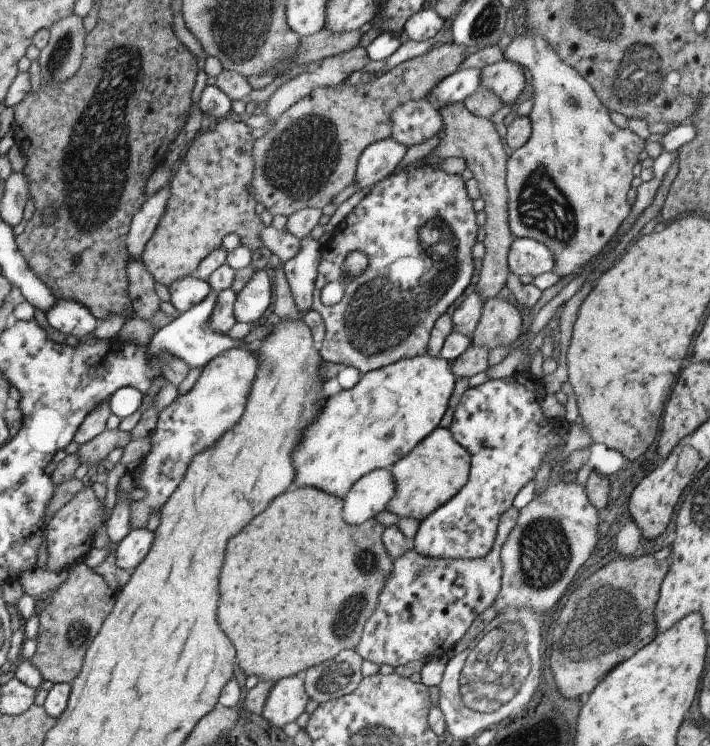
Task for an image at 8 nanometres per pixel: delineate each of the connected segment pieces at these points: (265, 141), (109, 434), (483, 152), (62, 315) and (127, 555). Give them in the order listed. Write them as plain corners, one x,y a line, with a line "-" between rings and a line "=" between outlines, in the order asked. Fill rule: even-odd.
445,38
421,56
397,64
367,84
359,83
350,86
345,81
336,86
313,90
283,112
274,123
269,125
269,128
256,133
251,148
251,158
253,158
253,180
249,188
251,196
256,202
263,204
272,216
287,217
293,212
299,212
301,208
322,209
325,205
331,204
331,199
353,182
357,160
363,150
391,136
389,132
391,110
409,100
424,99
437,82
441,82
443,78
459,69
459,64
465,60
465,57
463,46
453,44
=
121,428
113,430
104,429
101,434
93,436
85,444
79,445
76,451
79,463
87,464
88,467
106,463
107,454
114,448
123,448
129,441
129,434
=
461,102
455,104
447,104
447,106
439,106
439,115
443,118
445,130
442,134
439,144
419,161
421,164
433,162
433,160
442,160
446,157
457,157
464,160
465,168
473,175
473,179
477,182
480,198
485,203
485,238
483,238
483,246
485,246
485,255
481,259
481,269
477,282
475,282
475,292
479,294
481,301
493,296
499,295
499,290
505,287
505,280
509,274
507,264
507,252
509,251
511,242
515,239
507,228
507,190
505,186
506,163
507,156
505,148
501,144
501,140
497,135
493,123
489,119
477,118
472,116
=
55,299
53,306
44,314
47,324
57,332
79,338
85,338
96,327
96,320
89,312
89,307
75,300
=
147,528
130,531
114,550
115,566
131,572
147,554
151,542
153,542
153,532
149,532

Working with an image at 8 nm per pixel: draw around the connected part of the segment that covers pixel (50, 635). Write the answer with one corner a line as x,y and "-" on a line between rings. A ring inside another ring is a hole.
83,561
70,567
66,580
55,590
49,604
38,614
35,652
29,658
29,662
39,671
41,680
53,684
70,684
76,679
81,671
85,652
97,635
103,620
111,612
116,594
117,590
110,590
98,572
93,572

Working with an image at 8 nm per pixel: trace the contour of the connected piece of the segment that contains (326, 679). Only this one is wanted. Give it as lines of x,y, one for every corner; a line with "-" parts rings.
347,649
315,670
309,668
303,680
305,694
319,704
353,692
362,679
361,661
355,650

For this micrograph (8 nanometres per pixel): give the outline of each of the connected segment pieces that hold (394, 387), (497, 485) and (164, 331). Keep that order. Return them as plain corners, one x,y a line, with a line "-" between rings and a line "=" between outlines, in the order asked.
428,354
400,359
363,374
353,388
341,390
335,396
327,398
315,422
303,428
303,434
295,444
295,450
291,452
291,464
295,470
291,488
311,486
336,498
342,498
363,474
389,468
399,458
403,458
403,454
411,452
415,444
421,442
431,430
438,428
443,413
448,409
447,401
455,380
448,360
=
525,370
521,372
515,372
513,376
509,376
507,378
498,378
493,380
487,380
484,384
479,384
479,386
471,386
461,394
461,398
457,402
455,408
453,408
452,420
449,425
449,432
452,435
452,438
461,446
466,452
469,454
470,462
469,462
469,474
467,474
467,482
459,488
459,492
453,496
453,498
449,498
445,504
441,504
439,508
435,508
435,510
431,510
431,514
427,514
423,520
419,522
419,527
415,532
413,538
413,550
417,552
417,554
421,554
421,556
429,556
429,558
485,558
487,554
489,554
489,550
491,550
491,544
493,544
493,540
496,534
496,527
499,521
499,518
503,515
505,510
508,510
512,507
513,498
517,496
517,492
519,490
523,490
523,486
529,482
529,480
534,480
535,474
540,467
541,461
549,456
551,458
550,470
559,461
560,455
563,447
565,446
565,442
561,442
561,438
557,438
557,432
559,432
559,422
554,419
547,418
545,414
543,414
541,410
541,401
543,394
543,384
541,380
530,371
=
210,289
207,298
203,302
189,308
189,310
180,314
160,330
156,330
147,344
149,358
162,351
169,352
172,357
179,359
190,370
192,368
202,368
209,360
231,348
242,347
253,352
255,350
254,343
246,344
240,340
228,338
223,334
219,334
219,332
215,332
213,328
209,328
209,314
213,310
217,294
215,290

